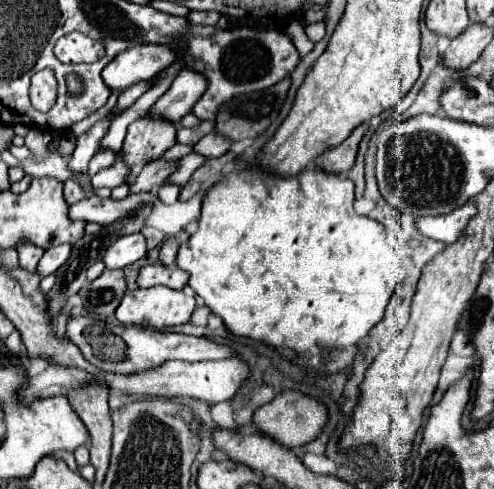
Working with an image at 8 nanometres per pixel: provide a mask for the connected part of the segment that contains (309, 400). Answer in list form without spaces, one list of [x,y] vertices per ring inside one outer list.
[[[285,390],[283,394],[275,396],[271,402],[267,402],[255,410],[253,424],[257,426],[259,432],[269,434],[279,444],[283,444],[287,448],[297,448],[307,442],[313,442],[323,432],[323,428],[327,424],[327,406],[321,404],[319,400],[315,400],[313,396]]]

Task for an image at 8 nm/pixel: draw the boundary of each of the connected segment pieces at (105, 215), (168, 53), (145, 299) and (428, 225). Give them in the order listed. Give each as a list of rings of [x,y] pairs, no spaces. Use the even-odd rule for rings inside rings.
[[[149,192],[133,194],[123,200],[111,200],[111,198],[99,198],[89,196],[69,206],[69,218],[71,220],[85,220],[85,222],[97,222],[97,224],[113,224],[121,216],[127,216],[129,212],[137,210],[141,204],[155,204],[159,198],[151,196]]]
[[[169,44],[133,46],[117,54],[117,58],[107,64],[107,68],[103,70],[103,80],[113,92],[125,90],[139,80],[157,76],[157,72],[173,64],[173,60],[177,58],[173,56],[173,48],[169,48]]]
[[[151,286],[151,288],[137,288],[133,292],[127,292],[119,308],[115,310],[115,316],[121,324],[127,326],[147,326],[161,330],[189,322],[193,310],[195,310],[195,298],[185,296],[181,290],[173,290],[167,286]]]
[[[467,202],[465,206],[453,210],[451,214],[437,216],[437,218],[417,218],[417,228],[427,238],[439,240],[443,244],[453,244],[457,236],[467,228],[469,220],[475,216],[475,204]]]

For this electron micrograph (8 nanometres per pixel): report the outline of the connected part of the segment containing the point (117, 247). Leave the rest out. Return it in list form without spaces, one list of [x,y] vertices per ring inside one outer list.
[[[129,234],[129,236],[119,238],[117,242],[113,242],[107,248],[107,252],[103,256],[103,262],[109,270],[125,268],[125,266],[137,262],[139,258],[143,258],[145,252],[147,252],[145,236],[143,234]]]

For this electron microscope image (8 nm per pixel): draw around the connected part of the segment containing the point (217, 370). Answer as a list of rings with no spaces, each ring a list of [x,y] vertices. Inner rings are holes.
[[[229,358],[229,360],[217,360],[217,362],[181,362],[181,360],[171,360],[165,362],[161,368],[149,370],[149,372],[139,372],[133,376],[111,376],[109,378],[109,388],[133,392],[133,394],[149,394],[149,396],[185,396],[185,398],[201,398],[209,406],[215,406],[219,402],[231,400],[237,390],[247,382],[251,370],[241,358]]]

